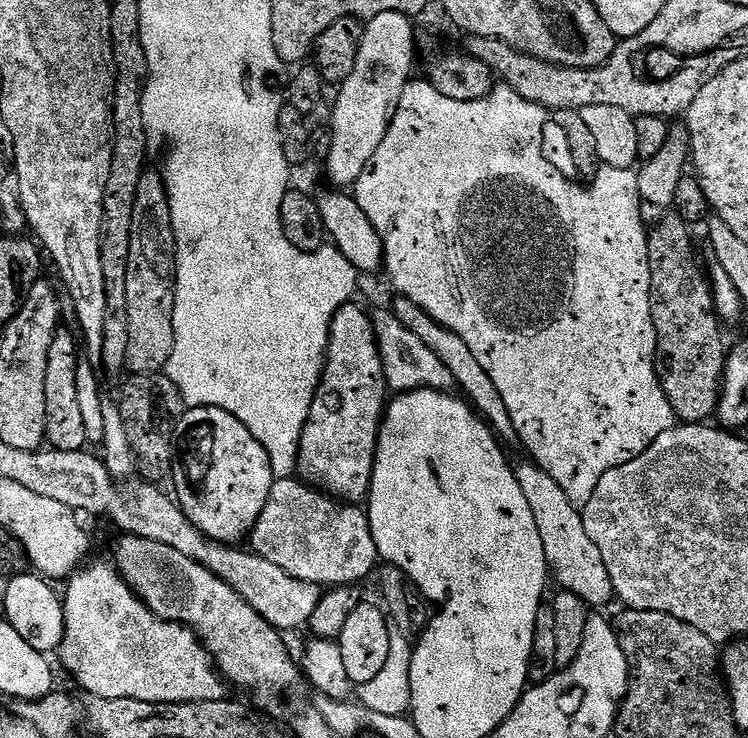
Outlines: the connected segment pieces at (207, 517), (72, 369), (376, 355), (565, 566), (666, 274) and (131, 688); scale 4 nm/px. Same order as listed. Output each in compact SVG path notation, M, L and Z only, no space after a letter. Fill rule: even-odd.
M192 406L181 416L176 424L175 444L184 444L184 464L180 464L180 472L174 477L174 483L184 493L178 496L180 508L190 518L192 525L210 540L229 546L240 542L240 539L251 533L252 527L262 514L262 506L266 506L266 498L270 498L270 490L274 483L272 463L258 438L221 408L205 408ZM193 440L204 440L206 446L200 452L206 454L210 462L204 481L200 481L200 472L196 463L186 455L192 448Z
M67 326L57 328L54 342L50 342L50 355L46 358L46 434L48 448L67 452L82 452L89 447L86 426L78 410L78 366L82 363L82 348L78 336Z
M343 304L328 331L328 355L298 446L296 471L303 483L346 504L363 505L372 488L376 443L390 399L382 354L372 317L356 305Z
M531 462L516 464L514 468L518 478L518 486L522 486L522 494L526 494L526 502L530 502L530 510L534 510L534 522L538 522L538 534L542 534L542 546L546 554L548 571L560 583L565 592L573 592L593 609L600 610L603 604L613 603L614 593L610 574L602 562L602 554L598 554L598 546L594 546L590 534L586 534L584 517L581 509L566 498L562 486Z
M666 214L648 233L648 261L650 262L650 310L654 318L654 330L656 331L656 373L660 379L662 390L670 402L670 406L676 412L677 421L685 424L698 424L708 422L716 415L716 407L720 401L720 390L724 382L724 361L726 359L726 344L724 348L724 332L722 321L716 315L716 303L712 297L712 285L706 272L700 269L696 261L696 252L692 249L692 232L689 221L679 214Z
M111 563L108 564L92 564L81 567L67 581L68 593L63 593L62 599L64 601L64 641L60 643L58 649L58 657L64 663L64 668L81 684L83 691L90 696L97 696L98 698L138 698L138 702L174 702L181 704L182 702L194 702L195 700L222 700L225 699L226 681L220 675L212 655L209 654L208 649L200 643L200 637L192 631L191 628L176 624L173 620L163 620L158 618L154 613L144 605L144 601L133 592L132 587L124 581L124 577L116 571Z

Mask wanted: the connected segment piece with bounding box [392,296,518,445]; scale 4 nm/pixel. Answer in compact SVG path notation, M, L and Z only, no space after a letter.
M401 296L395 297L395 299L394 305L392 305L395 316L403 322L408 330L413 331L426 346L429 346L430 350L438 354L439 360L453 374L457 387L461 391L464 390L463 395L469 399L476 411L484 416L489 423L489 427L496 432L497 437L503 443L507 444L508 442L515 445L518 442L517 432L514 430L509 410L506 409L506 402L503 401L502 394L498 392L497 386L491 381L486 370L483 370L474 354L471 353L470 346L467 346L466 342L463 342L462 338L454 334L453 331L442 327L440 323L430 318L412 300Z

